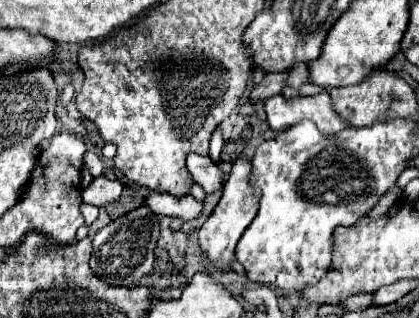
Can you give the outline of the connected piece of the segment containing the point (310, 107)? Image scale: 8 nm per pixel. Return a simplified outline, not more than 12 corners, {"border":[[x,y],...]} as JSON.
{"border":[[329,92],[265,100],[271,130],[311,120],[325,134],[347,124],[331,108]]}

